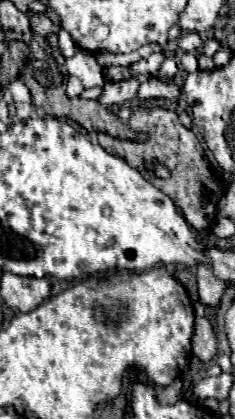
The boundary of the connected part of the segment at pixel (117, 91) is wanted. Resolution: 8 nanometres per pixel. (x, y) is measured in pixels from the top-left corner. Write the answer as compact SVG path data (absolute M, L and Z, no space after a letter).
M138 79L106 81L106 85L104 85L102 95L98 97L98 101L100 101L104 107L110 107L110 105L120 105L120 103L130 101L130 99L134 99L134 97L136 97L138 85L140 85L140 81L138 81Z

